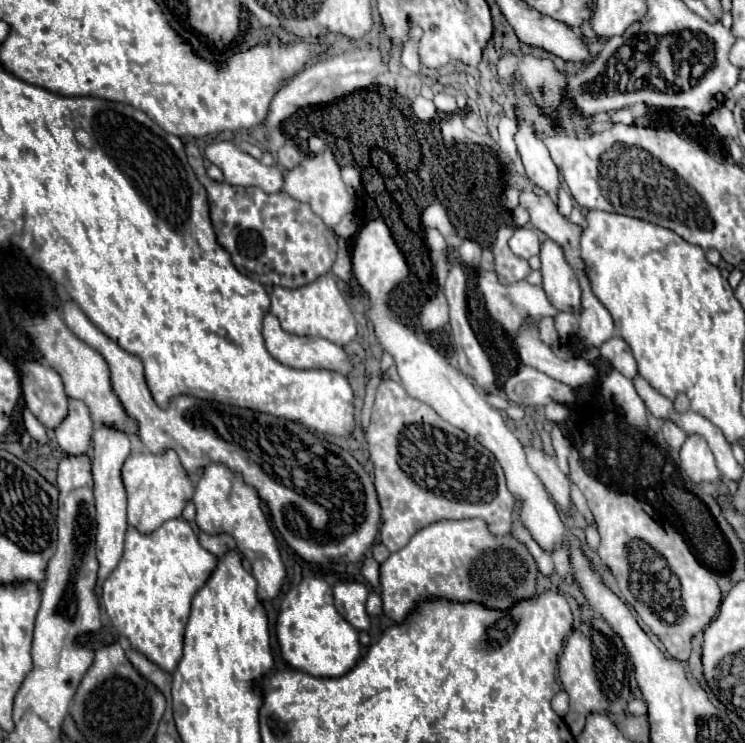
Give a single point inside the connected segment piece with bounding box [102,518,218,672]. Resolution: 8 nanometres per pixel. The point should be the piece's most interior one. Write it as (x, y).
(147, 598)

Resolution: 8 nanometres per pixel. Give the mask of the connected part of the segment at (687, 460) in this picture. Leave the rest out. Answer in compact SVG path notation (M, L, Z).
M692 434L686 438L686 442L680 450L680 458L682 458L684 472L694 482L716 482L718 480L720 472L714 464L712 450L704 442L704 438L700 438L698 434Z

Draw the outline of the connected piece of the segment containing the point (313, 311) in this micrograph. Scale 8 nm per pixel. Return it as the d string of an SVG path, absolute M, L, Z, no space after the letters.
M320 276L318 280L304 284L300 288L282 288L274 286L270 292L272 314L278 316L282 328L296 336L320 336L338 346L346 346L356 336L356 320L346 304L342 292L336 286L332 276Z

